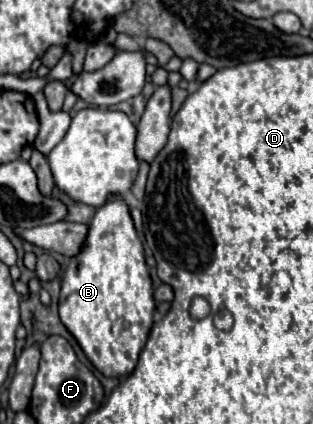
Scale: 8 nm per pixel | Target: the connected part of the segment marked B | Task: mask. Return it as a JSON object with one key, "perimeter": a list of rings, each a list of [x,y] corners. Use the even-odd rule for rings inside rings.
{"perimeter":[[[114,194],[96,208],[88,236],[62,272],[60,320],[104,376],[128,376],[146,344],[156,310],[144,248],[134,230],[128,204]]]}

